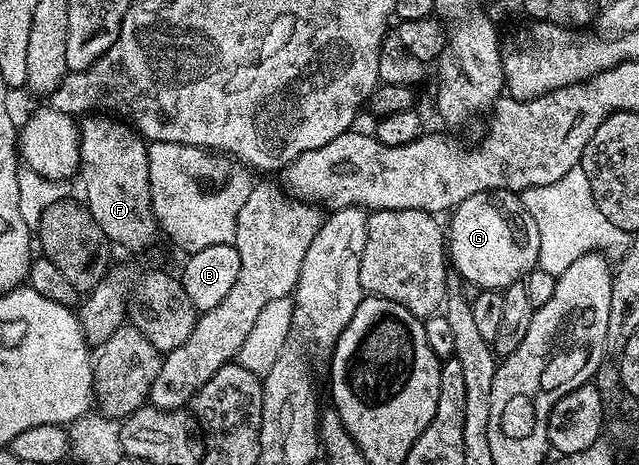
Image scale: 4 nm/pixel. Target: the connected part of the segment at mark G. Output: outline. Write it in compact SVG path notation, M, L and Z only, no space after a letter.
M488 190L467 196L451 211L449 226L447 222L447 258L458 279L477 286L478 291L505 291L511 284L522 281L532 270L538 269L539 228L521 203L520 197L511 190Z

